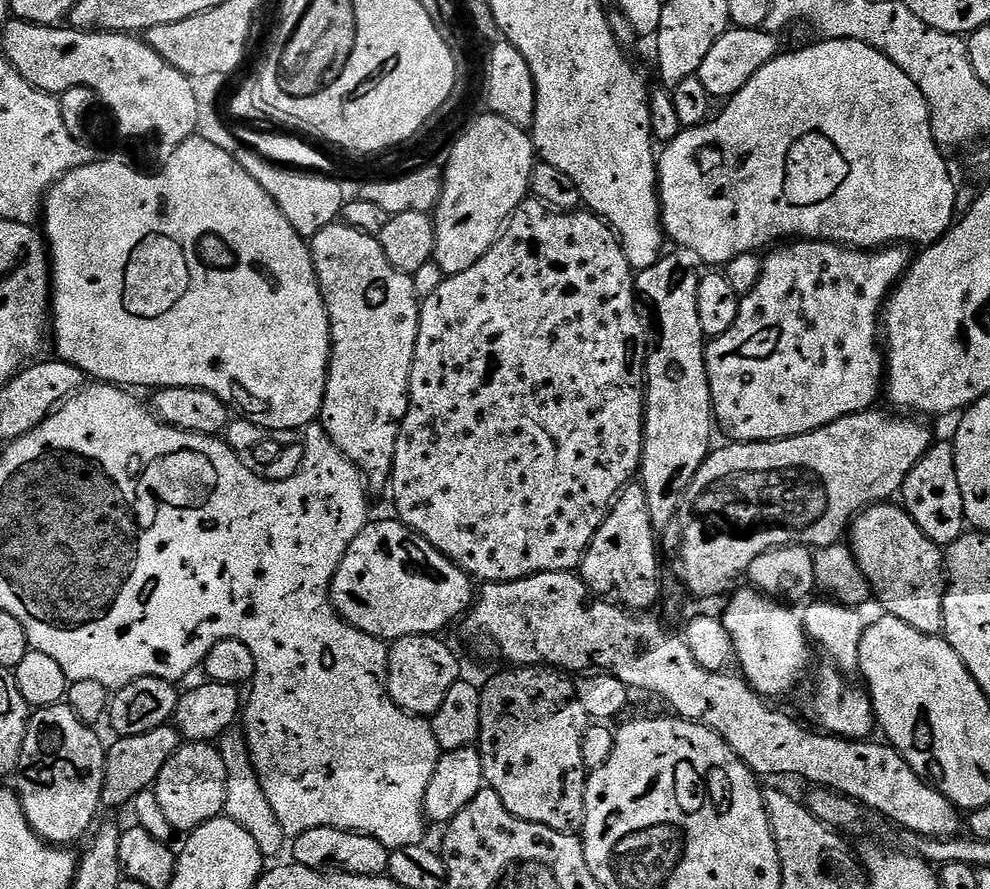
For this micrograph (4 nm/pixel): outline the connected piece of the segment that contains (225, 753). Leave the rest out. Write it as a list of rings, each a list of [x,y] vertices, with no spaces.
[[[232,730],[220,737],[218,747],[222,754],[222,762],[226,762],[226,802],[224,803],[224,815],[228,819],[238,822],[254,842],[258,842],[258,850],[266,858],[276,856],[280,851],[285,851],[286,837],[278,817],[274,815],[274,809],[270,807],[270,801],[266,799],[266,793],[262,790],[262,782],[258,782],[258,774],[252,765],[248,742],[239,731]]]

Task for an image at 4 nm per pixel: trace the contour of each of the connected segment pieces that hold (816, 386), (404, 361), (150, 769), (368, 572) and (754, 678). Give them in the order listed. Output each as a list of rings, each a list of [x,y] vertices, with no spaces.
[[[797,239],[785,243],[777,252],[769,251],[763,257],[762,274],[758,278],[758,286],[750,290],[740,301],[738,318],[734,318],[734,326],[726,330],[726,334],[715,337],[707,345],[704,357],[708,367],[708,381],[712,395],[712,415],[715,423],[728,435],[727,439],[741,444],[760,444],[764,440],[785,440],[791,436],[801,436],[807,432],[818,430],[822,426],[830,426],[830,422],[838,422],[838,418],[846,418],[855,412],[866,412],[873,407],[876,395],[881,395],[886,384],[886,356],[882,351],[882,313],[886,301],[891,297],[895,287],[907,272],[910,263],[909,249],[904,246],[889,246],[879,250],[849,248],[842,244],[830,244],[826,240]]]
[[[337,222],[326,226],[326,230],[318,230],[318,234],[311,237],[310,247],[332,335],[326,394],[318,420],[324,425],[326,434],[330,434],[330,442],[334,442],[334,446],[338,446],[342,454],[350,458],[350,462],[362,473],[367,487],[373,493],[383,488],[385,491],[392,479],[400,423],[408,413],[408,383],[418,342],[422,300],[417,293],[415,279],[390,266],[390,258],[386,258],[377,237],[362,234],[349,224]]]
[[[165,726],[158,730],[150,730],[146,734],[134,734],[133,736],[121,736],[113,739],[113,744],[109,743],[106,748],[106,759],[104,762],[104,798],[103,807],[120,808],[131,805],[132,799],[139,792],[147,792],[155,785],[158,774],[162,774],[162,766],[166,766],[166,762],[170,762],[170,758],[182,743],[182,737],[175,727]]]
[[[373,519],[368,525],[360,531],[358,538],[354,538],[354,542],[350,542],[350,546],[346,550],[346,554],[342,558],[342,562],[338,566],[338,570],[332,579],[332,605],[336,607],[337,614],[348,623],[353,624],[358,630],[362,630],[366,634],[370,634],[374,638],[391,642],[393,640],[401,640],[407,636],[435,636],[443,633],[443,628],[448,628],[456,619],[463,617],[465,613],[471,609],[474,603],[474,588],[472,592],[473,577],[458,567],[450,558],[446,558],[446,554],[442,554],[436,547],[425,538],[419,536],[412,528],[407,528],[401,524],[399,519],[392,520],[376,520]]]
[[[744,586],[744,589],[733,591],[727,597],[728,605],[724,608],[722,619],[730,638],[734,642],[736,651],[735,663],[740,664],[739,671],[742,673],[748,685],[757,694],[765,698],[772,696],[784,696],[787,692],[792,692],[796,688],[796,683],[804,676],[804,671],[808,668],[808,648],[810,641],[808,633],[804,631],[804,621],[799,611],[795,612],[795,607],[779,600],[773,600],[770,596],[765,596],[756,591],[751,586]]]

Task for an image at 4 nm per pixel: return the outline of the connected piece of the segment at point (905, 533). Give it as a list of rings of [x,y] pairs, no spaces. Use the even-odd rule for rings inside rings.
[[[896,502],[870,504],[850,525],[850,547],[862,574],[870,582],[875,599],[885,613],[902,618],[922,634],[939,636],[944,631],[942,606],[946,573],[941,545],[930,542]],[[852,536],[852,540],[851,540]]]

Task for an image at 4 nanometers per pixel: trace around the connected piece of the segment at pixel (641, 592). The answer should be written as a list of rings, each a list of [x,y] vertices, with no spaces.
[[[625,484],[580,563],[578,575],[588,591],[629,610],[652,610],[655,604],[657,607],[662,600],[662,579],[660,560],[656,557],[656,536],[658,532],[650,522],[644,485]]]

